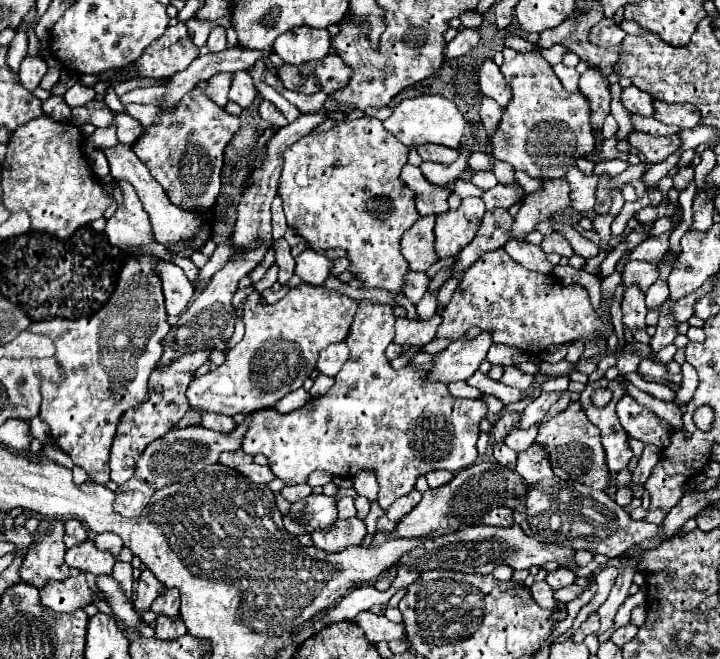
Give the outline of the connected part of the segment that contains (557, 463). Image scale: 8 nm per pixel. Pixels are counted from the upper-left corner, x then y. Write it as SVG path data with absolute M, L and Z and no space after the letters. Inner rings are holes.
M570 401L564 411L560 411L550 421L538 425L538 435L534 443L548 453L556 477L564 481L578 481L592 489L606 489L610 473L604 467L604 449L600 445L600 431L586 417L580 401Z

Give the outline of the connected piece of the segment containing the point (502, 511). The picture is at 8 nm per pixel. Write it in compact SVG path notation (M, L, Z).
M494 507L488 511L480 521L484 525L498 525L498 527L512 527L514 525L514 509L512 507Z

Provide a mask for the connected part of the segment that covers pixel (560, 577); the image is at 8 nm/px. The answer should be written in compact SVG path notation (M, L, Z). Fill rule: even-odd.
M558 567L556 571L548 573L546 577L546 583L552 587L552 589L560 589L560 587L566 587L566 585L572 585L576 579L576 575L570 571L570 569L564 569L564 567Z

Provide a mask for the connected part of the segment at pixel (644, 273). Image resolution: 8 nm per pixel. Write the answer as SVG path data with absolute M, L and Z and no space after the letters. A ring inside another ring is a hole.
M628 261L622 271L622 287L624 289L638 285L640 291L646 293L656 279L658 279L658 265L650 265L650 263Z

